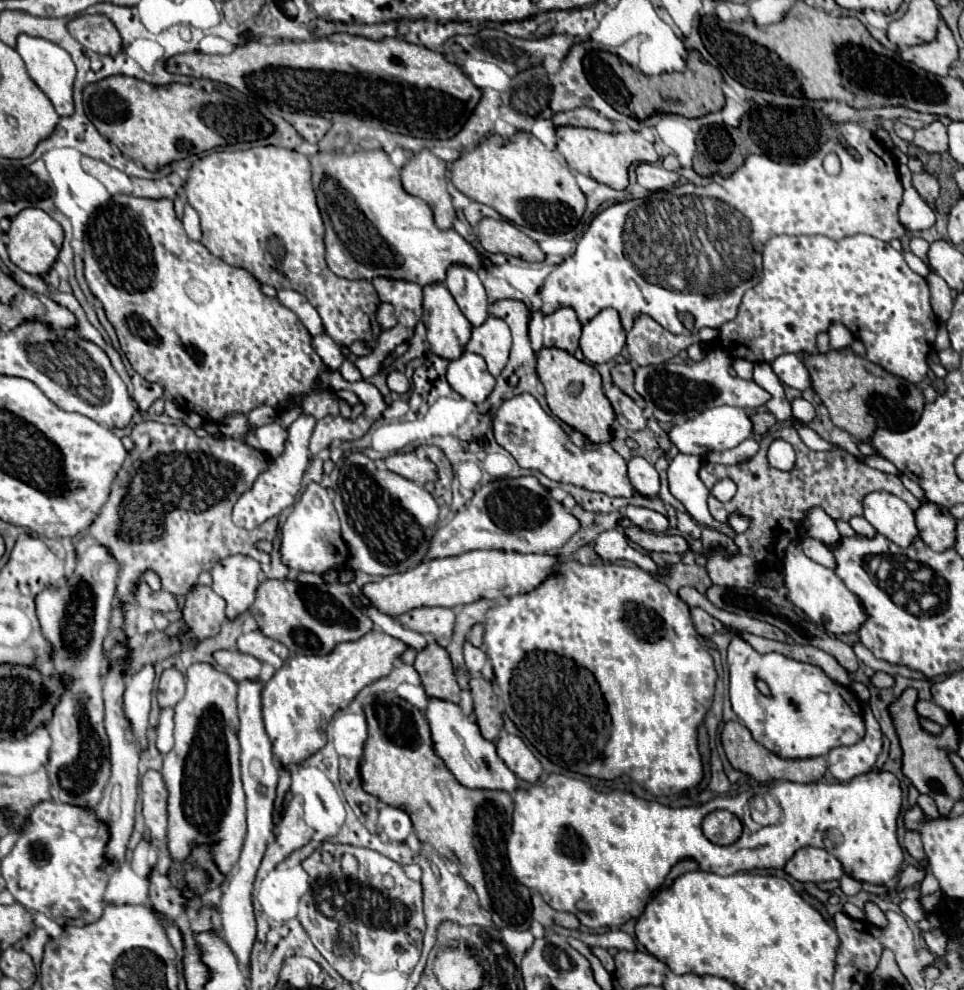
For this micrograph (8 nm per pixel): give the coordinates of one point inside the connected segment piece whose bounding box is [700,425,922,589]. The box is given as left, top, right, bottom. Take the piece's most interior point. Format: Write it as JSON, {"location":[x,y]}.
{"location":[777,502]}

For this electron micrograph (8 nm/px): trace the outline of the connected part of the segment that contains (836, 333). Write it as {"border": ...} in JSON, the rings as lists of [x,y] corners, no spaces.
{"border":[[[832,325],[828,335],[830,335],[830,347],[836,349],[836,351],[846,349],[854,341],[852,333],[848,333],[848,329],[844,329],[844,325]]]}

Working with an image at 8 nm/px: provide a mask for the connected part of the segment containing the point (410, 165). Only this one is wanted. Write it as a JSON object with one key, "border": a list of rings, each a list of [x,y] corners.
{"border":[[[420,151],[402,167],[402,187],[406,193],[424,199],[434,211],[440,229],[452,229],[456,211],[446,189],[446,163],[430,151]]]}

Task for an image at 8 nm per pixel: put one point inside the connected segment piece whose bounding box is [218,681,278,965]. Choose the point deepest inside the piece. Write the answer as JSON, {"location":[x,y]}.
{"location":[259,772]}

